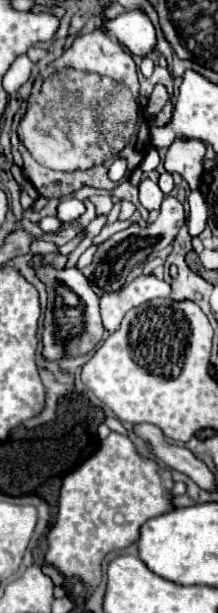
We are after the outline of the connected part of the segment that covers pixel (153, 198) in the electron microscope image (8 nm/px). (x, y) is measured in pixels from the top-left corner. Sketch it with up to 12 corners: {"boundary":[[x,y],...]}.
{"boundary":[[150,178],[140,182],[140,202],[158,210],[164,194]]}

